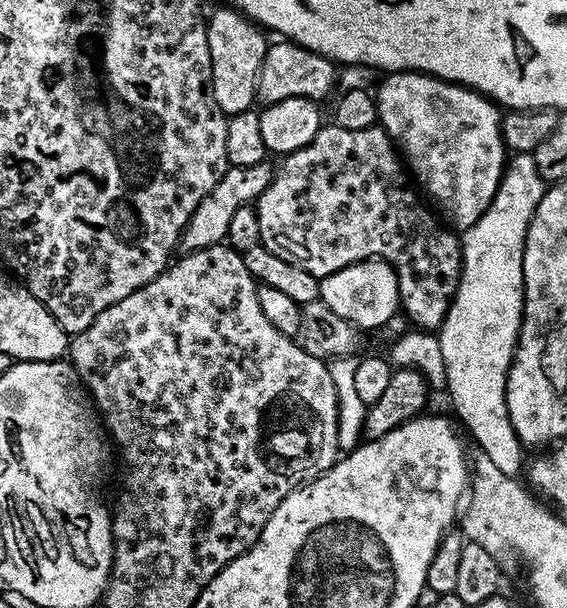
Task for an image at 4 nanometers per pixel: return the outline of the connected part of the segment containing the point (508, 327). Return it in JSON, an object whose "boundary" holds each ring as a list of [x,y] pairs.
{"boundary":[[[518,152],[507,157],[504,173],[498,182],[498,190],[486,206],[482,218],[474,226],[463,229],[460,245],[460,281],[456,294],[444,323],[438,329],[438,337],[445,359],[446,395],[456,407],[455,419],[462,425],[463,431],[472,435],[474,443],[488,464],[493,464],[502,474],[519,477],[525,471],[525,445],[521,444],[506,406],[506,378],[512,365],[512,355],[516,352],[516,340],[520,336],[520,320],[524,316],[524,243],[528,227],[532,221],[538,202],[542,202],[546,191],[534,166],[530,152]]]}

